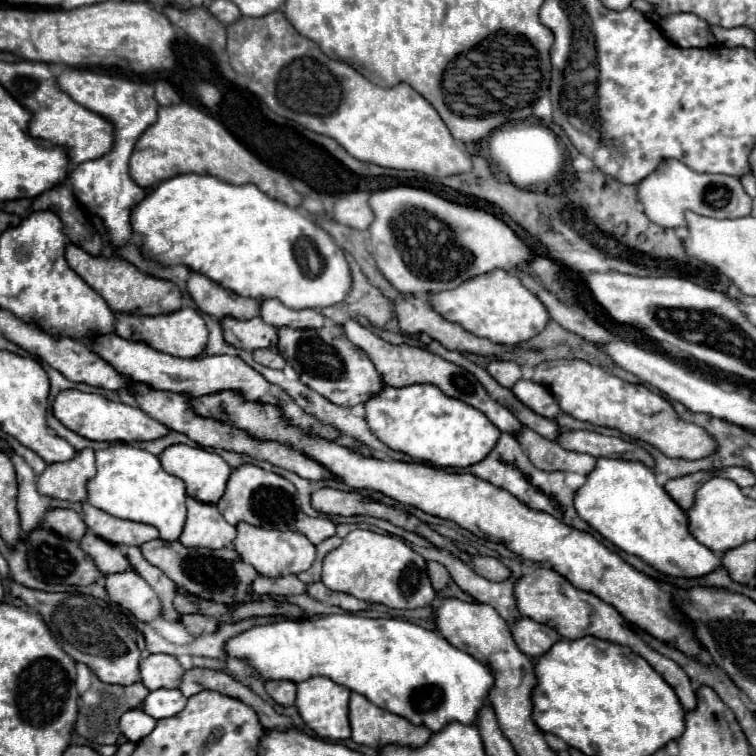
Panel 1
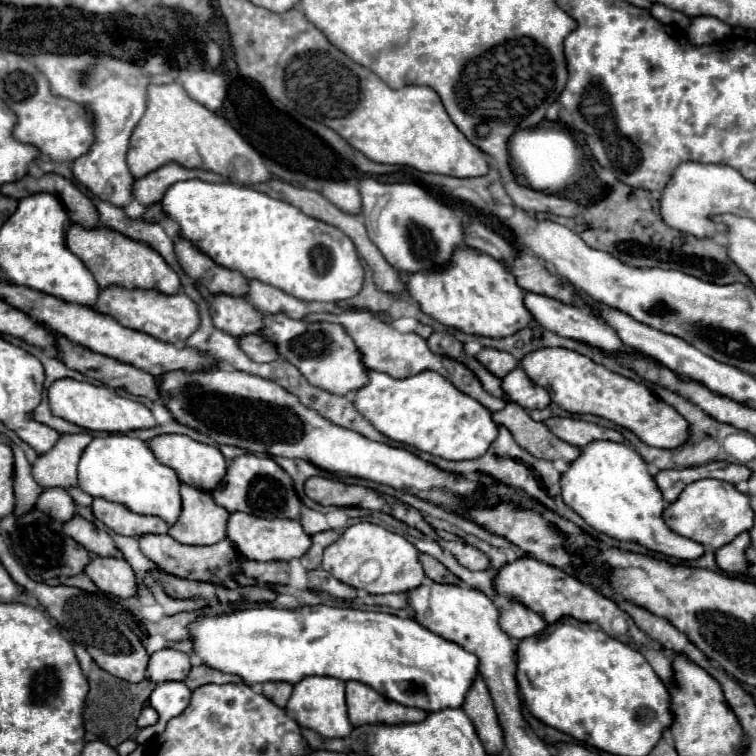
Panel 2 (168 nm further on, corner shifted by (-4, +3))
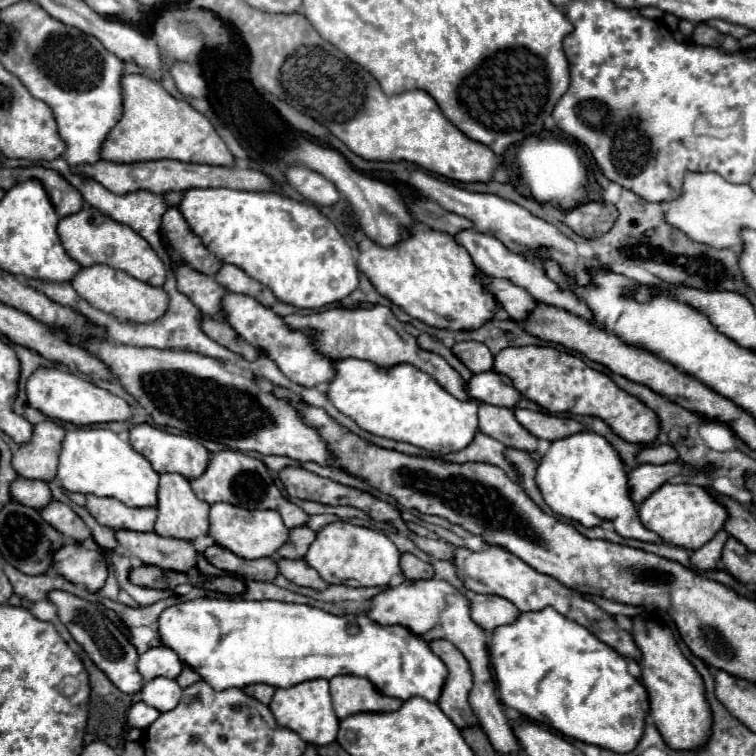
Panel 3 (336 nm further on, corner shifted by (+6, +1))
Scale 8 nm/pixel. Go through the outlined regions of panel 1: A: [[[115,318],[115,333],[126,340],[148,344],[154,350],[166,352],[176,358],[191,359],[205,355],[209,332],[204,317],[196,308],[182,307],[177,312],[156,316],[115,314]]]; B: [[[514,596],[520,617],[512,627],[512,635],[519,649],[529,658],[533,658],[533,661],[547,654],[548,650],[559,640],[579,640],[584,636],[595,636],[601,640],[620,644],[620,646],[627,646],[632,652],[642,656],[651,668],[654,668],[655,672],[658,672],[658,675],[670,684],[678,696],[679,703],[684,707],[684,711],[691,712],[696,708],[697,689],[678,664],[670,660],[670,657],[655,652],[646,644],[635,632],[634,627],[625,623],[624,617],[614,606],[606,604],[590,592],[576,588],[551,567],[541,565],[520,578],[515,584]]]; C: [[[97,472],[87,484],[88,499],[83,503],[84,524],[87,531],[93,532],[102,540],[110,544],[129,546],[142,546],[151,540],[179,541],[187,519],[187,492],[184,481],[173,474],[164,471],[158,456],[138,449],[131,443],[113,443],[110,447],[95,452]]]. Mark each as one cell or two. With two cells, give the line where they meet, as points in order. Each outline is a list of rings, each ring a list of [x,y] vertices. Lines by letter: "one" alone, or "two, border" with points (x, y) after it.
A: one
B: two, border (520, 617), (527, 616), (535, 621), (547, 623), (562, 639)
C: two, border (86, 501), (117, 517), (153, 525), (157, 529), (159, 538)

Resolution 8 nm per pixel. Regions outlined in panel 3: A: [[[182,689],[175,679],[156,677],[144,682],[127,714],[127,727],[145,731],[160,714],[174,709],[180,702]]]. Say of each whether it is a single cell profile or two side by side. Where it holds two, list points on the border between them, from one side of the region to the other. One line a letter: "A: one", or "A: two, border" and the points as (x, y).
A: two, border (137, 700), (140, 699), (149, 706), (153, 706), (161, 713)

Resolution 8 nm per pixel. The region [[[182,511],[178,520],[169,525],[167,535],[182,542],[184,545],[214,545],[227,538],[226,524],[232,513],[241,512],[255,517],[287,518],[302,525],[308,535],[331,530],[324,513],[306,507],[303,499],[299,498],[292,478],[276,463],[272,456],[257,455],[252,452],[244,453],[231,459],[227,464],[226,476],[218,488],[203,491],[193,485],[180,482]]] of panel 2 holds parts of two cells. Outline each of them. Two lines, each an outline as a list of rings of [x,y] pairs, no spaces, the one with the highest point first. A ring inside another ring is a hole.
[[[252,452],[244,453],[231,459],[227,464],[226,476],[218,488],[209,491],[215,504],[220,505],[227,512],[249,513],[255,517],[287,518],[302,525],[308,535],[331,530],[324,513],[306,507],[303,499],[299,498],[292,478],[276,463],[272,456],[257,455]]]
[[[180,482],[180,495],[182,500],[182,511],[178,516],[178,520],[173,525],[169,525],[167,535],[182,542],[184,545],[214,545],[218,541],[227,538],[226,524],[231,515],[226,509],[215,504],[209,491],[203,491],[193,485]]]

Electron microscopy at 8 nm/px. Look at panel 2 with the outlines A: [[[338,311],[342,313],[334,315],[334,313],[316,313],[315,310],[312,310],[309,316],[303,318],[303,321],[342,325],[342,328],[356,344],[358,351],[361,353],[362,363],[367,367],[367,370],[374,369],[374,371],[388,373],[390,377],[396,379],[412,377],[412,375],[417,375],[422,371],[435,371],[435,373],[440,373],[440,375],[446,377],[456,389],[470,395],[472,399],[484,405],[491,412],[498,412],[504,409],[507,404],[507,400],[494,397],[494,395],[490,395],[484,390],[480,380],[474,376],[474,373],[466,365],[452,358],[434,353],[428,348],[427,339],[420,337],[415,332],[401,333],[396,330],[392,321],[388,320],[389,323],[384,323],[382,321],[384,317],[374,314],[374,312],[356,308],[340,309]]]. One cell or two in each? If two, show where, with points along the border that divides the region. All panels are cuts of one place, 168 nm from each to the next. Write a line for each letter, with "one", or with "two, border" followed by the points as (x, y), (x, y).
A: one

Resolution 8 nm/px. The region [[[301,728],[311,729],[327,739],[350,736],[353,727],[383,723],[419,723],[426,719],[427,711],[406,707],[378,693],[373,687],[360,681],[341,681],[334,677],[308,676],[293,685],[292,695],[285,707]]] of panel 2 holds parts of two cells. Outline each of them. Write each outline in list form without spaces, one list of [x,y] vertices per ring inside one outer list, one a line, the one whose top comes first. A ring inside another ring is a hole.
[[[314,675],[295,683],[285,710],[301,728],[311,729],[327,739],[348,737],[353,730],[345,700],[345,681],[334,677]]]
[[[360,681],[345,682],[345,700],[353,727],[379,723],[419,723],[427,715],[427,711],[400,705]]]

